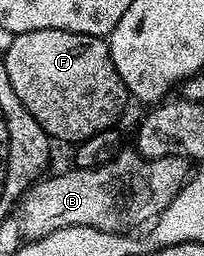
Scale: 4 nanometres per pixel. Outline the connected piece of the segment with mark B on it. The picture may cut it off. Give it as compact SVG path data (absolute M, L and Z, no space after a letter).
M122 148L115 156L115 160L111 160L99 168L91 168L90 170L69 168L66 174L57 174L54 178L42 177L34 182L20 199L21 233L26 239L32 240L45 238L51 232L72 226L99 228L103 232L115 232L116 234L144 227L161 214L163 208L185 185L187 181L185 166L187 166L187 162L184 158L142 158L136 149Z

